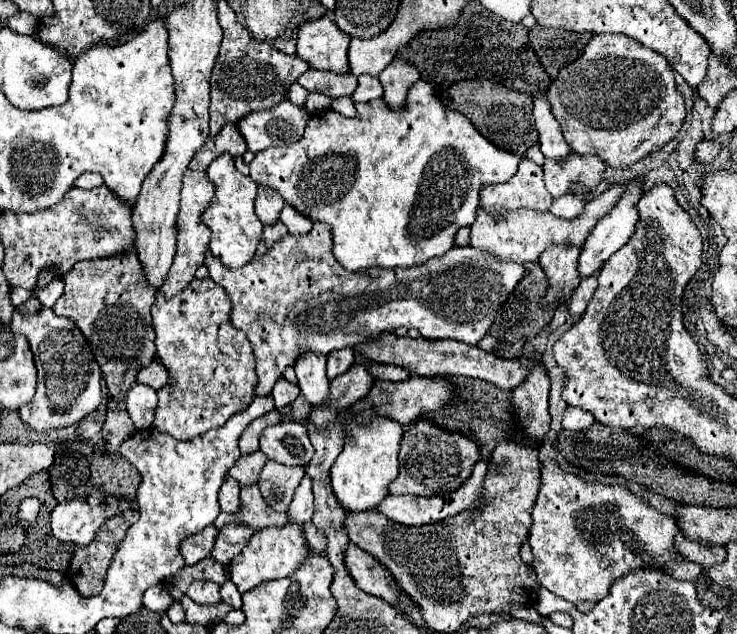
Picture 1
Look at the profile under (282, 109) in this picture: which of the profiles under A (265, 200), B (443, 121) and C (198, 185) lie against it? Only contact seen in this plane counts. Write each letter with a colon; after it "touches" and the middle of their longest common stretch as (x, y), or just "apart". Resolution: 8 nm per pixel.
A: apart
B: touches (288, 144)
C: apart

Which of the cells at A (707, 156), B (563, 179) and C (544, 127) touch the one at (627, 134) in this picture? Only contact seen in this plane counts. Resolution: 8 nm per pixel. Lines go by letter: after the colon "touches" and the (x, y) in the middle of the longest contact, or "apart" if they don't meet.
A: apart
B: touches (592, 154)
C: touches (558, 123)

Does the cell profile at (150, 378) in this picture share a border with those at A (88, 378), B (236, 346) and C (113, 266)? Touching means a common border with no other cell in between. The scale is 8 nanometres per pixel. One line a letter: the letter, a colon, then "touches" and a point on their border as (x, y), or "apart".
A: apart
B: touches (167, 372)
C: touches (142, 368)

